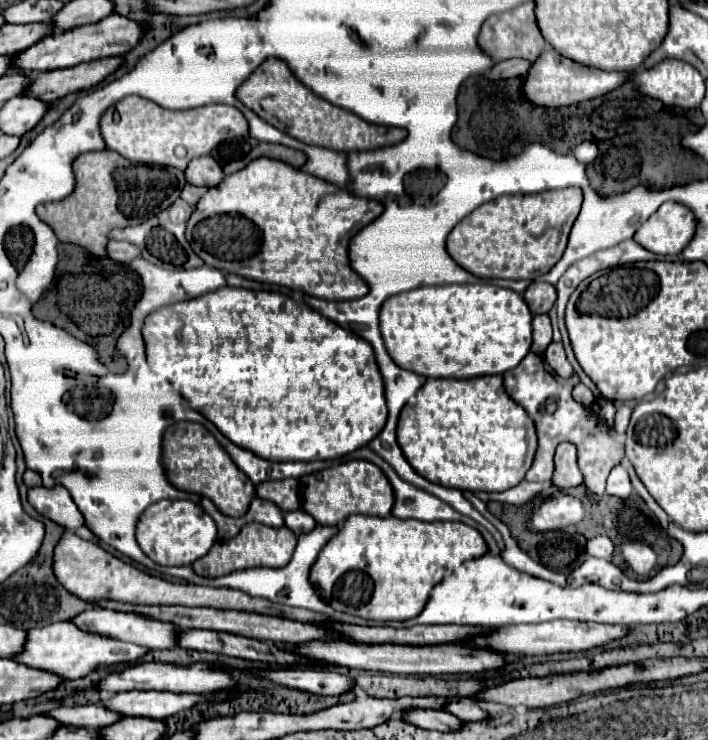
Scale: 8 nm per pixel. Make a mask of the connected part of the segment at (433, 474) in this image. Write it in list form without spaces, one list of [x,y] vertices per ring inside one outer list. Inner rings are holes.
[[[500,375],[428,379],[402,407],[396,441],[418,475],[460,491],[506,491],[516,487],[536,453],[534,423],[506,395]]]

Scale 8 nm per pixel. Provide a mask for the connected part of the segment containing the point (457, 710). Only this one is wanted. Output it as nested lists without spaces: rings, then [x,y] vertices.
[[[462,699],[462,701],[450,701],[442,709],[448,711],[448,713],[452,713],[454,717],[458,717],[462,721],[478,721],[478,719],[486,719],[486,715],[490,715],[486,709],[482,709],[478,703],[474,703],[470,699],[468,701],[466,699]]]

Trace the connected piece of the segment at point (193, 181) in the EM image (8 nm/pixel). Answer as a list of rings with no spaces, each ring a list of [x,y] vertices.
[[[204,155],[204,157],[196,157],[188,163],[186,171],[186,181],[190,185],[206,185],[206,187],[214,187],[220,183],[222,179],[222,169],[220,165],[210,159],[210,155]]]

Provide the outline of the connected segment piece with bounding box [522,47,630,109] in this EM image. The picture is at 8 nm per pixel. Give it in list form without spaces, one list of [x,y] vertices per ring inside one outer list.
[[[546,47],[538,59],[530,65],[528,75],[524,79],[522,85],[522,95],[528,103],[536,105],[536,107],[568,107],[572,103],[582,103],[594,97],[602,97],[608,91],[616,89],[618,85],[626,83],[630,79],[630,73],[608,73],[596,67],[586,67],[586,65],[578,65],[562,55],[558,55],[552,47]]]

